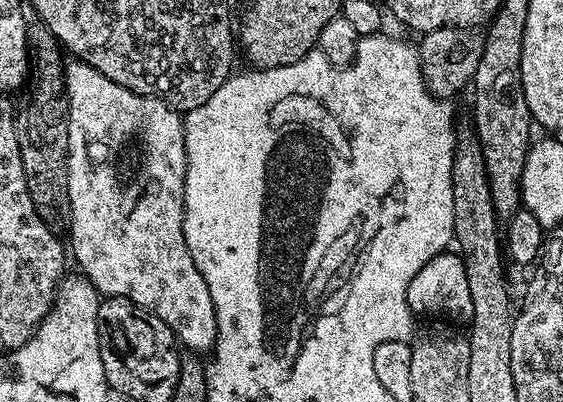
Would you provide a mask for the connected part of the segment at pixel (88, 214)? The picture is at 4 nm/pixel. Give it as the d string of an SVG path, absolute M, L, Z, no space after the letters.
M72 59L66 65L64 74L69 104L69 140L68 140L68 194L71 224L69 236L69 252L75 255L79 263L78 271L87 277L98 290L100 297L116 296L131 300L146 312L154 312L161 322L165 322L175 332L176 341L184 349L195 354L210 353L215 347L217 338L217 314L213 310L213 298L209 298L209 286L205 286L205 278L197 270L193 262L193 254L189 254L189 246L185 246L185 230L183 229L183 203L185 202L185 170L187 155L185 154L185 134L183 133L183 116L170 108L164 100L157 96L142 96L101 74L93 66L83 61Z

